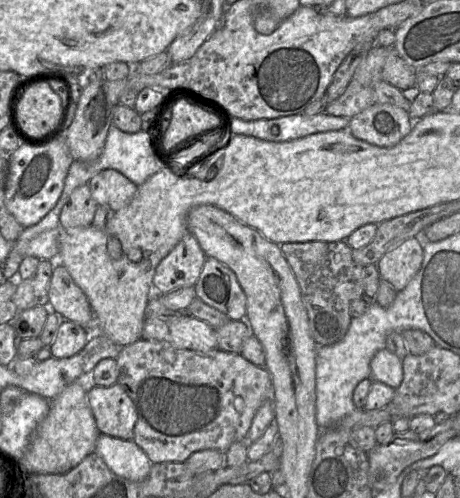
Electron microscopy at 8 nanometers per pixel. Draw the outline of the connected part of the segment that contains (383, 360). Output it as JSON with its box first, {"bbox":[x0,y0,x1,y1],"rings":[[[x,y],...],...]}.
{"bbox":[370,348,403,389],"rings":[[[387,348],[379,350],[370,362],[370,378],[397,389],[403,380],[403,365],[396,355]]]}

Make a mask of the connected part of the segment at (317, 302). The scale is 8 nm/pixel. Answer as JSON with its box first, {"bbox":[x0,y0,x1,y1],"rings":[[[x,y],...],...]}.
{"bbox":[280,241,364,347],"rings":[[[346,241],[286,243],[280,247],[300,287],[316,345],[323,347],[338,343],[352,320],[349,312],[351,302],[364,297],[364,267],[353,260],[353,249]]]}

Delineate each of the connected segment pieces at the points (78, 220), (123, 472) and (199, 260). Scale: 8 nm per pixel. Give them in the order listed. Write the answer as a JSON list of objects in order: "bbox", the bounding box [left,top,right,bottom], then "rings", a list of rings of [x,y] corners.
[{"bbox":[60,184,98,228],"rings":[[[88,184],[77,187],[68,197],[60,213],[60,228],[90,226],[98,204],[91,195]]]},{"bbox":[93,434,152,481],"rings":[[[99,434],[93,452],[101,456],[116,475],[130,481],[142,481],[150,473],[152,462],[133,440]]]},{"bbox":[153,234,206,295],"rings":[[[185,234],[177,245],[158,264],[153,277],[153,295],[195,286],[206,261],[197,239]]]}]

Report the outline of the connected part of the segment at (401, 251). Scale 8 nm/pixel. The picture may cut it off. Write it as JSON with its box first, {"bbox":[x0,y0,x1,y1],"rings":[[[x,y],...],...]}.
{"bbox":[376,237,424,292],"rings":[[[421,237],[405,240],[376,264],[380,277],[397,292],[403,290],[421,268],[424,250]]]}

